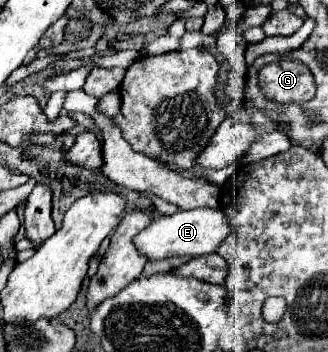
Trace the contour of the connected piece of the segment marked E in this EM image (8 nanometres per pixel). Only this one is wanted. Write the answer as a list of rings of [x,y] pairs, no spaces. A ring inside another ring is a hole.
[[[197,208],[197,210],[177,210],[171,216],[159,216],[153,218],[147,228],[143,228],[135,238],[133,244],[141,256],[145,256],[149,262],[163,260],[171,256],[201,256],[215,252],[221,240],[229,236],[229,222],[225,220],[225,212],[219,208]]]

